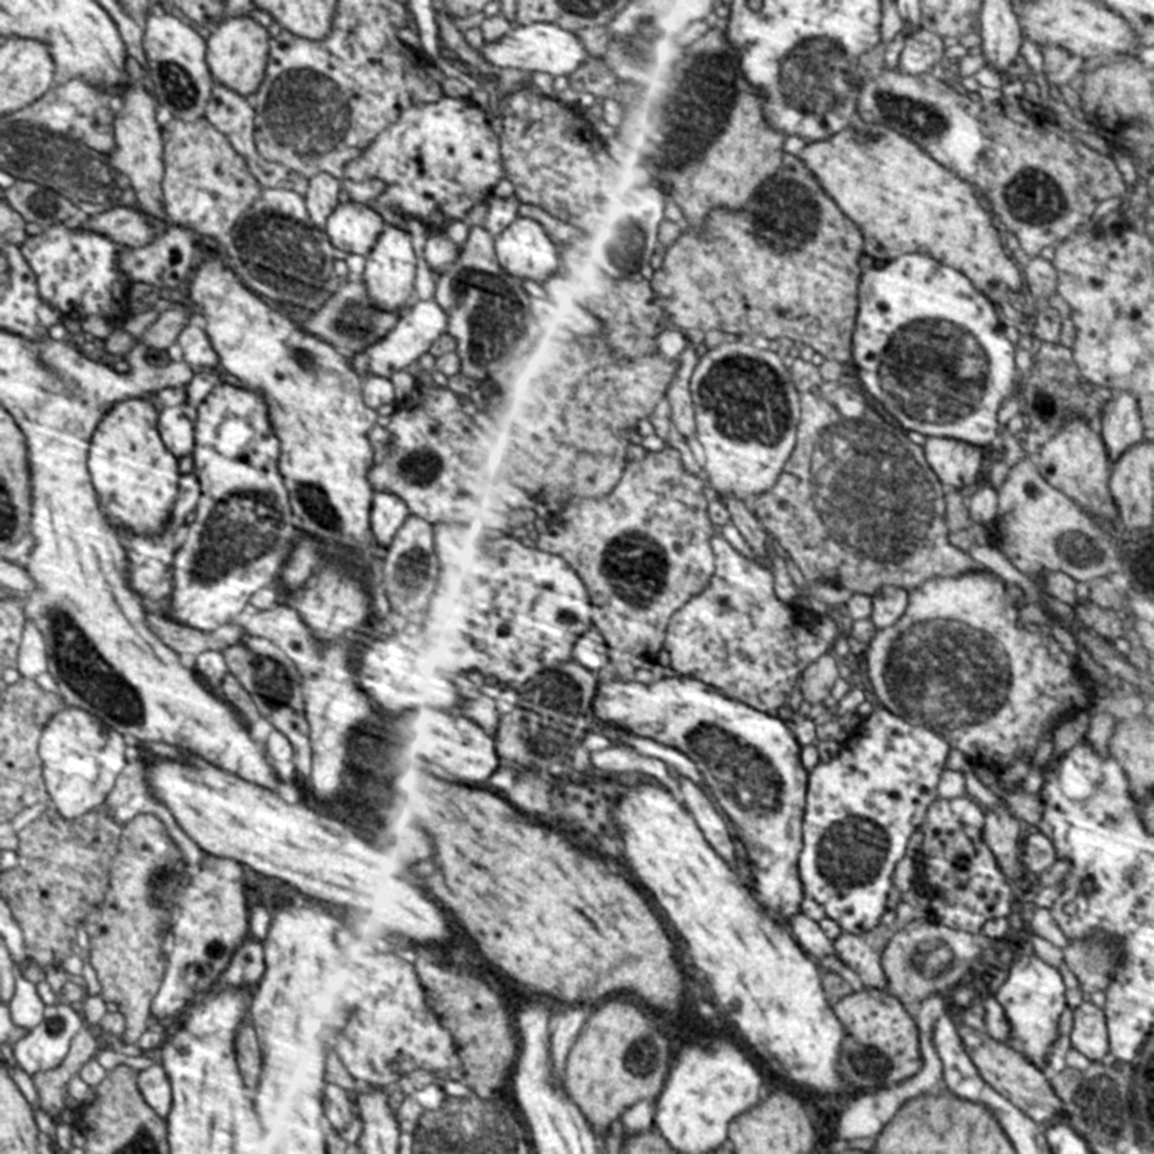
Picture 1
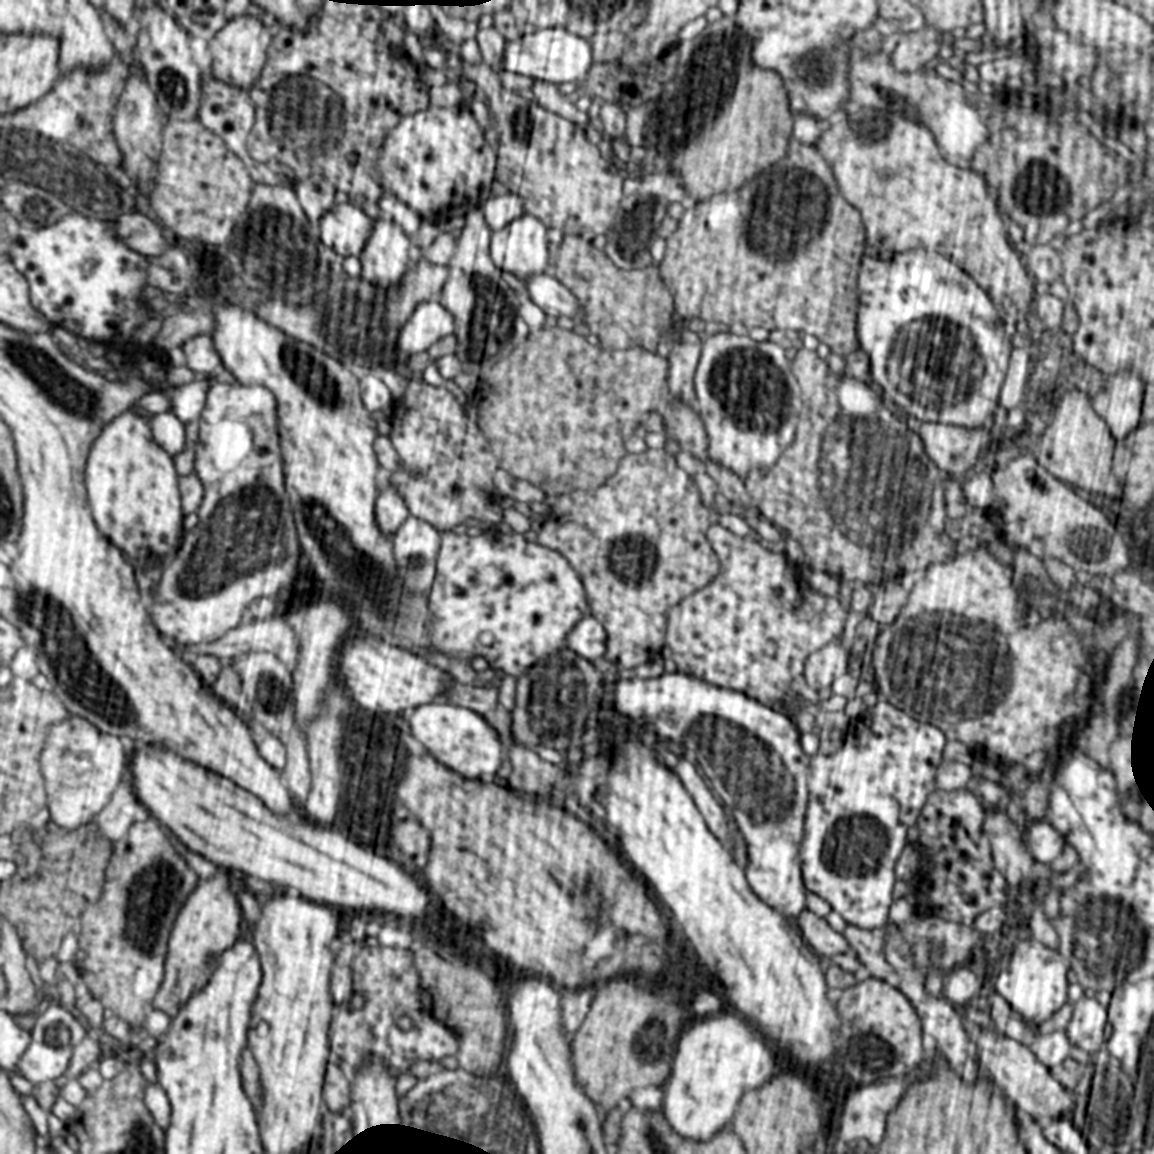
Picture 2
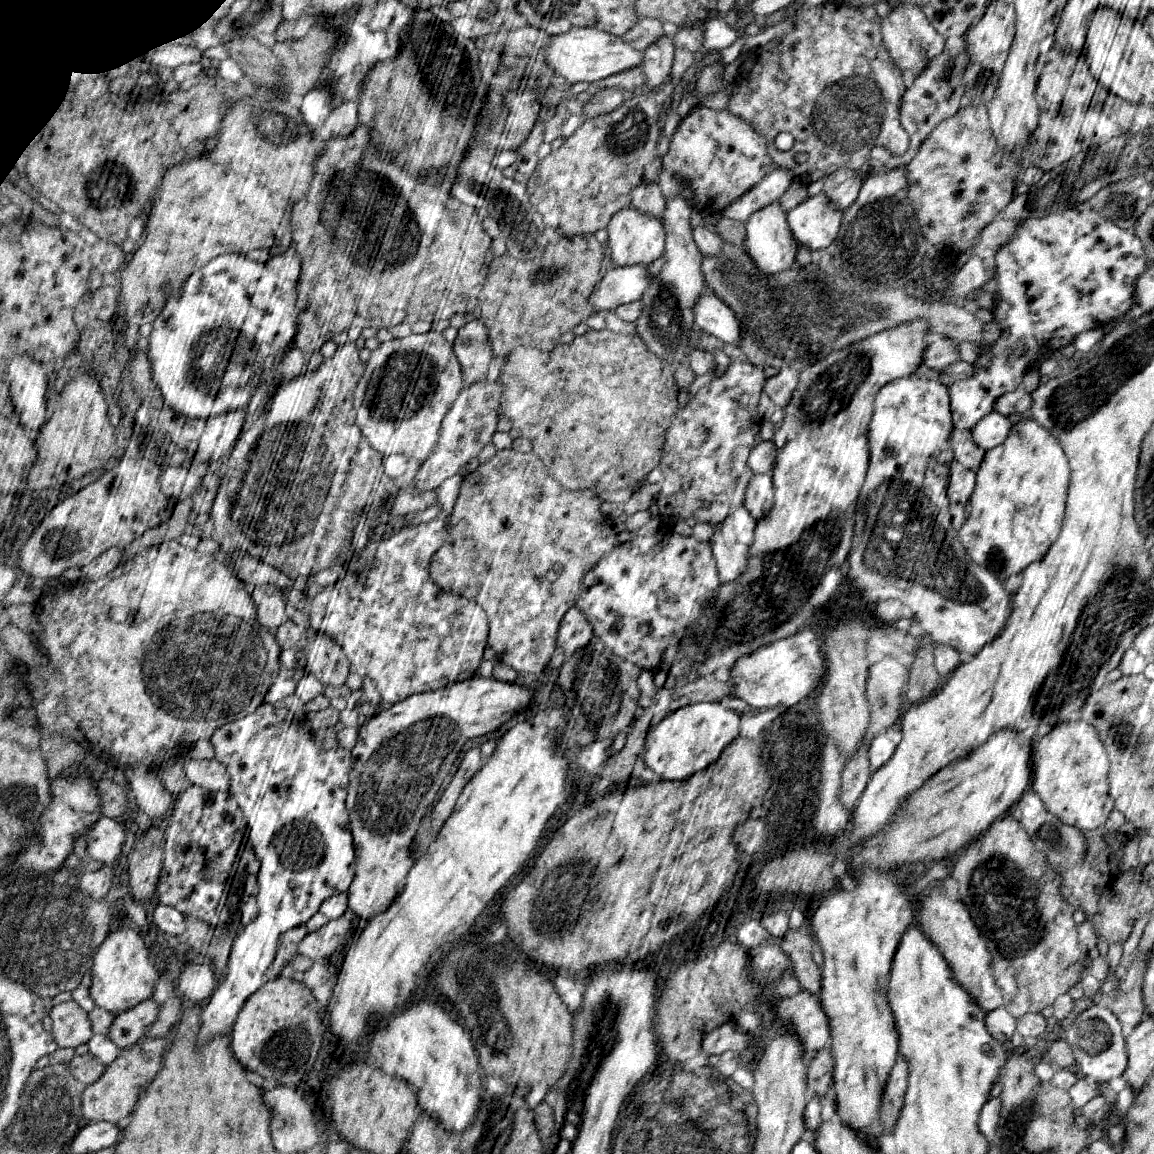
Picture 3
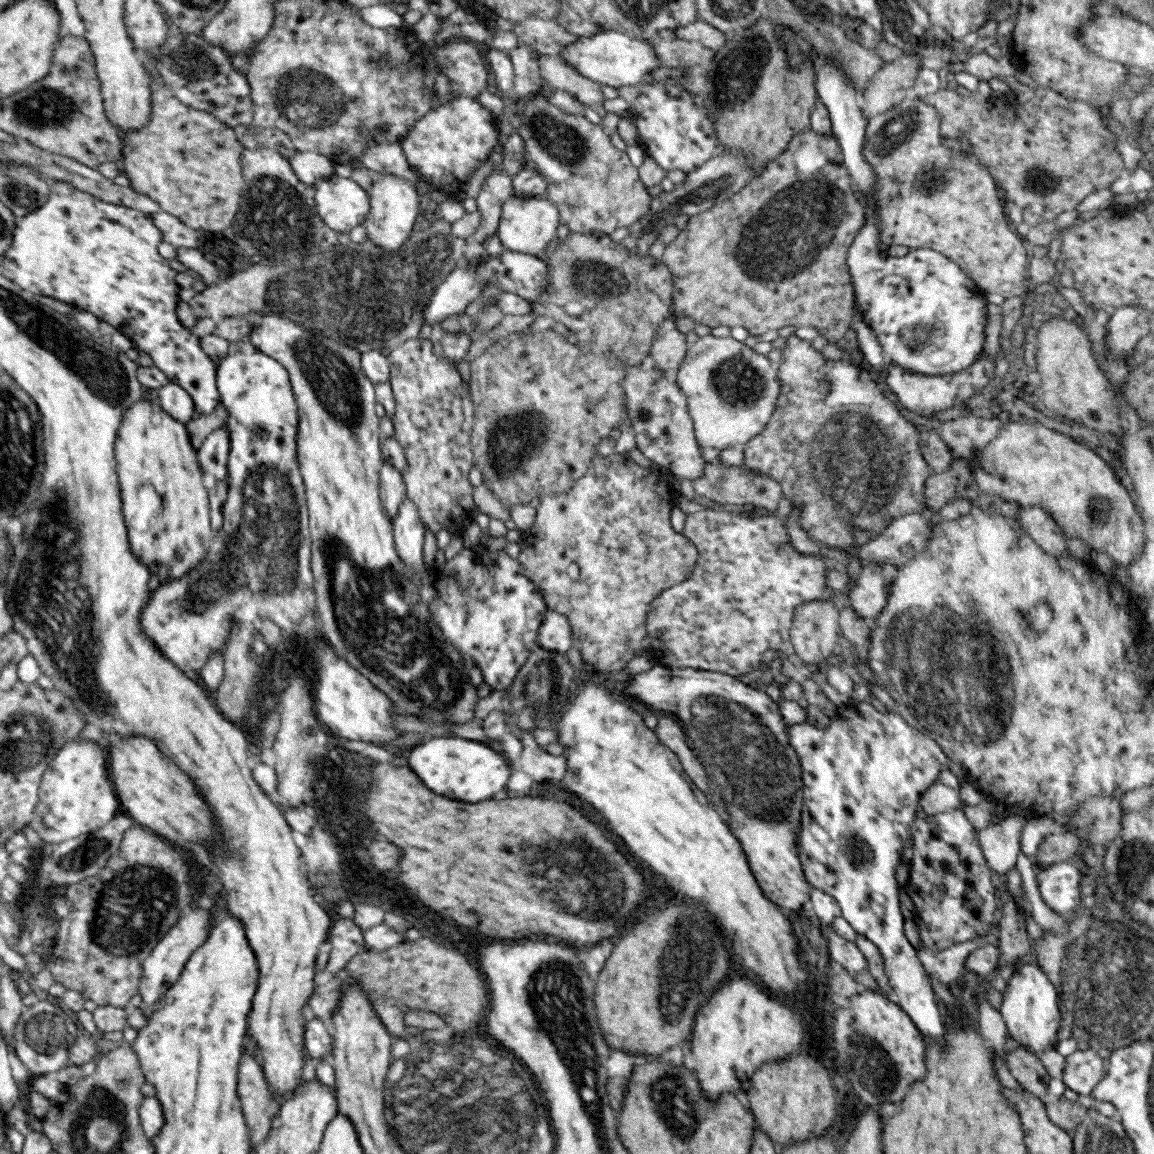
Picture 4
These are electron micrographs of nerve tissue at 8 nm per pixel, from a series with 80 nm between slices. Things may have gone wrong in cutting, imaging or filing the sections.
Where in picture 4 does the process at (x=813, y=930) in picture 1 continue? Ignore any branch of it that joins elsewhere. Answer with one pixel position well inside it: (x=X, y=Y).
(x=844, y=954)

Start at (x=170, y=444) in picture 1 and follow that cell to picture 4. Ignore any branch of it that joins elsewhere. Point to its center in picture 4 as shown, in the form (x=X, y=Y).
(x=173, y=400)

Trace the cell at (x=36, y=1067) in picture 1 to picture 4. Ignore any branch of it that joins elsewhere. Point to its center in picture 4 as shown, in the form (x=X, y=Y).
(x=42, y=1035)

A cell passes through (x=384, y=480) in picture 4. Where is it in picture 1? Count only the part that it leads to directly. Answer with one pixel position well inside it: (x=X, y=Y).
(x=388, y=514)

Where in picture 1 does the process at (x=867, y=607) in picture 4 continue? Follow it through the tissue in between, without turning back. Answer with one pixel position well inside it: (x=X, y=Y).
(x=888, y=603)

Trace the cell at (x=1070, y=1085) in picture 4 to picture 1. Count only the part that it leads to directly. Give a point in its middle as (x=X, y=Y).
(x=1087, y=1032)

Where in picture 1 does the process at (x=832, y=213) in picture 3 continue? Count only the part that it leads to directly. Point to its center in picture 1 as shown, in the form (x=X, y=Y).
(x=353, y=228)

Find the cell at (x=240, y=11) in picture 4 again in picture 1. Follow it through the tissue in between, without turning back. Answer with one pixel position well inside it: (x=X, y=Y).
(x=236, y=53)

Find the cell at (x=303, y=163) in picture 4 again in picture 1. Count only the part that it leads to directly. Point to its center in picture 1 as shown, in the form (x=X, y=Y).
(x=321, y=193)

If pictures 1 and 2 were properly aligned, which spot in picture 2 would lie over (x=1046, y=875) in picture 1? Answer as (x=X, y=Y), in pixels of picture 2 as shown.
(x=1048, y=868)

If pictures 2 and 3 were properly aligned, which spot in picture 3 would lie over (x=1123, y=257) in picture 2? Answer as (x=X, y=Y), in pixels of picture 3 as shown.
(x=30, y=257)

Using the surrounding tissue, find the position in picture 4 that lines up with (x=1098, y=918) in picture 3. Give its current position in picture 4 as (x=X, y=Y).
(x=43, y=921)

